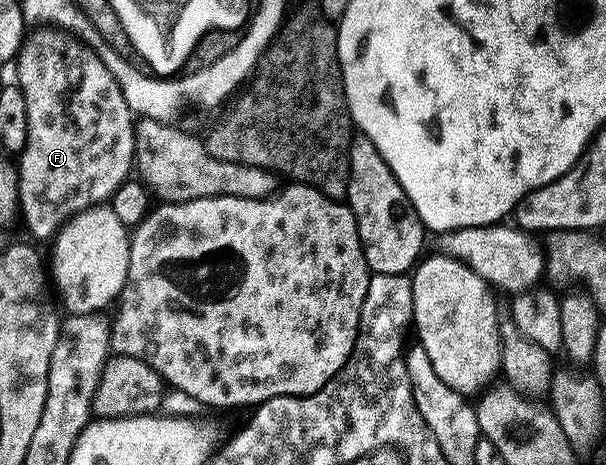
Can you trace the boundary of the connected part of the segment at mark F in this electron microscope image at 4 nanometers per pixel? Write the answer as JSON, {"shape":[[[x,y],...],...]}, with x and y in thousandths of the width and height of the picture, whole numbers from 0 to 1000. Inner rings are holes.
{"shape":[[[69,54],[64,67],[51,65],[43,82],[36,88],[36,101],[30,110],[26,142],[30,142],[28,185],[35,187],[40,200],[40,217],[46,217],[46,303],[43,305],[41,325],[35,327],[33,342],[36,353],[28,353],[30,370],[30,443],[33,447],[35,477],[43,477],[43,488],[63,514],[84,516],[111,467],[120,465],[124,458],[153,439],[157,432],[177,430],[196,396],[205,389],[201,366],[208,357],[216,357],[221,331],[221,277],[224,271],[223,249],[218,245],[211,222],[205,213],[205,200],[191,174],[191,166],[178,148],[178,140],[162,120],[160,108],[142,92],[134,92],[127,84],[127,73],[117,71],[109,62],[97,62],[89,54]]]}

